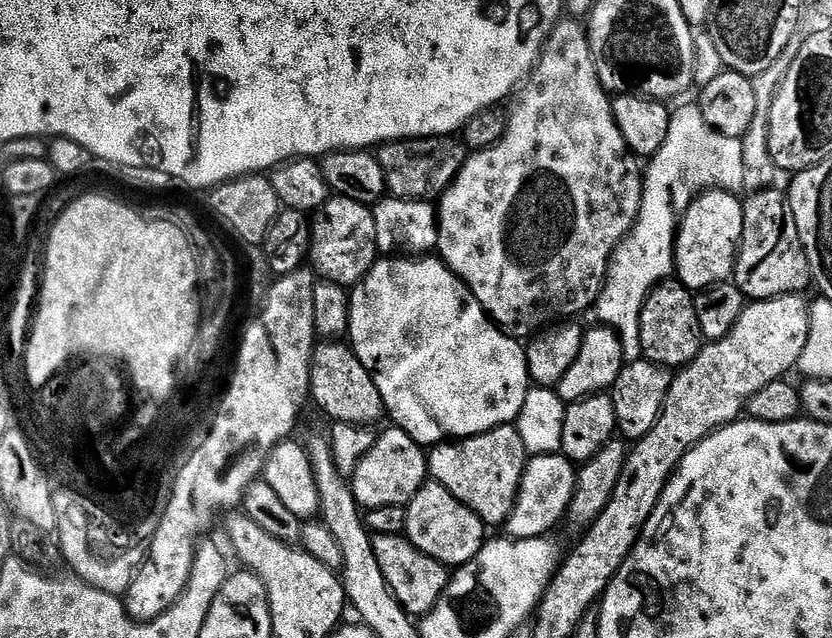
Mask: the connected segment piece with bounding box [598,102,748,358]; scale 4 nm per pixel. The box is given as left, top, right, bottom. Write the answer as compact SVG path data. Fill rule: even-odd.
M699 103L684 104L671 113L672 130L666 134L666 142L656 151L655 156L647 161L644 177L644 196L640 199L640 213L636 225L628 231L624 241L616 248L612 263L608 266L608 279L600 292L599 305L607 306L608 310L600 316L605 325L616 329L624 355L636 358L640 350L640 311L652 289L662 280L673 275L676 263L676 233L684 211L691 206L693 199L705 190L723 190L733 194L743 193L744 179L748 176L748 168L744 165L744 143L741 138L730 138L714 130L706 122Z

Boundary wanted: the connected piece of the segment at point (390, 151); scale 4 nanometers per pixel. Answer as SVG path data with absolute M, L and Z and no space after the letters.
M418 136L411 140L390 140L379 145L375 153L376 161L382 166L386 178L386 192L389 197L397 200L435 201L443 196L445 190L454 182L454 178L462 170L468 160L469 149L465 148L463 139L451 136Z

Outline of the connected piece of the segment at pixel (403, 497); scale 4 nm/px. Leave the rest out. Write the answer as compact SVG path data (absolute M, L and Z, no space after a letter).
M388 428L377 435L374 446L368 451L366 458L358 462L350 477L352 493L361 509L407 506L429 479L428 452L420 449L421 441L413 436L400 428Z

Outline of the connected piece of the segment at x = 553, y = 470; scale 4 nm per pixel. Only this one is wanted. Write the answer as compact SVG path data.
M563 454L532 456L524 465L524 477L520 483L520 492L516 495L516 505L506 521L507 535L514 540L547 537L548 531L559 520L561 523L565 519L566 509L574 494L576 474L573 461Z

